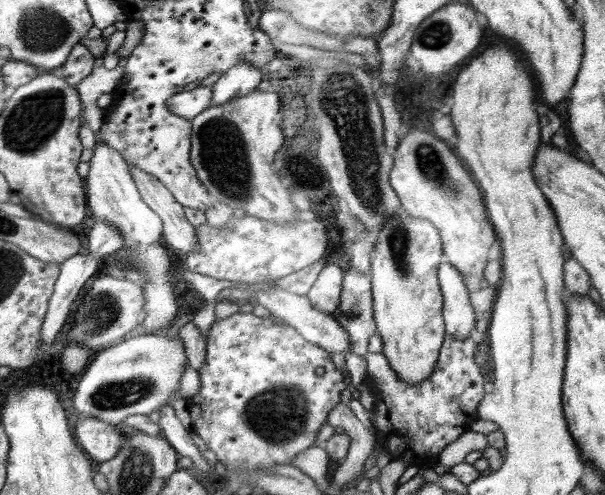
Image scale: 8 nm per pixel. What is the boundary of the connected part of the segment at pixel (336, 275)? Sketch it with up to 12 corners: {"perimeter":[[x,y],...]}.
{"perimeter":[[325,264],[307,294],[309,304],[334,314],[343,270]]}

